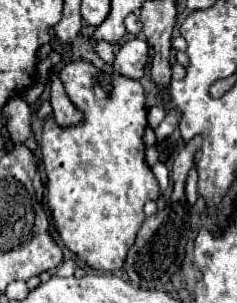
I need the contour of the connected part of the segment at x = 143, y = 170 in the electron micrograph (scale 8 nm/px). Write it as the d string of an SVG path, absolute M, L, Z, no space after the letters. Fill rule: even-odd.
M71 62L67 66L61 68L59 72L59 78L69 94L69 98L75 102L75 106L83 112L85 120L81 126L71 126L71 128L59 128L55 124L53 118L47 118L45 120L45 126L43 126L43 136L41 136L41 150L43 150L43 166L45 166L45 172L47 172L47 202L49 202L49 208L53 212L53 218L55 218L55 228L61 236L61 240L65 242L65 246L75 252L81 260L85 260L91 268L95 270L121 270L123 264L125 264L125 256L127 256L127 250L133 246L135 242L135 236L145 220L145 214L143 214L143 204L147 200L157 200L161 194L159 194L159 186L157 186L157 180L151 172L151 168L145 164L145 144L143 144L143 134L145 134L145 128L147 128L147 108L145 108L145 90L143 86L137 82L137 80L115 80L111 78L113 82L113 96L107 96L105 88L99 84L99 78L101 78L101 70L97 70L93 64L87 64L87 62Z

